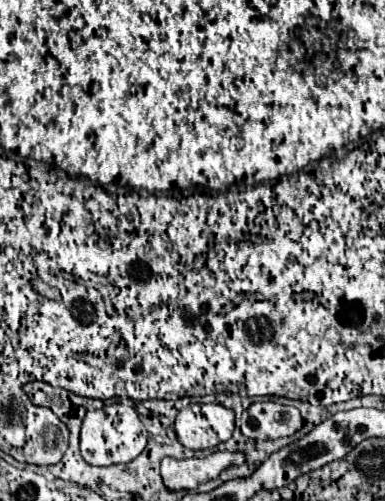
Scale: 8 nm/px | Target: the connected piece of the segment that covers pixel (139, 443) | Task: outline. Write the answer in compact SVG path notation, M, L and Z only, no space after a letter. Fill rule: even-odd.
M115 403L85 413L79 446L81 456L89 465L107 467L117 463L129 463L145 449L145 445L147 445L147 431L143 429L143 423L133 407Z

